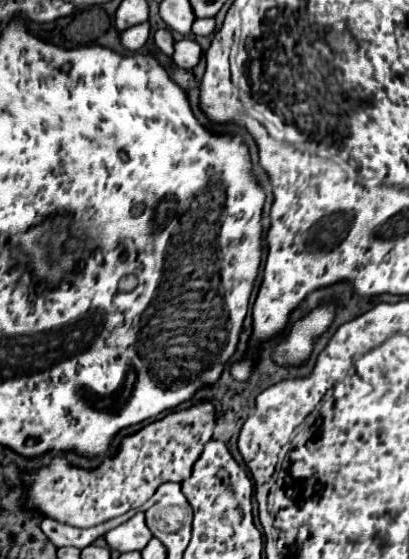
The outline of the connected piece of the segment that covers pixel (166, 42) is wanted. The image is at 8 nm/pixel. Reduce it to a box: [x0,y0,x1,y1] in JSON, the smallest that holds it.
[155,30,175,56]

